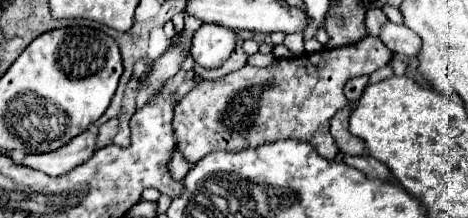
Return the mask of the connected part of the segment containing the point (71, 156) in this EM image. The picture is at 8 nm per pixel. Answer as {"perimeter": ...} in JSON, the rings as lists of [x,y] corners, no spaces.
{"perimeter":[[[85,131],[57,151],[43,153],[43,155],[27,155],[23,165],[37,169],[37,171],[43,171],[43,173],[53,175],[53,177],[65,175],[71,169],[75,169],[77,165],[85,163],[93,155],[95,141],[97,141],[97,133]]]}

